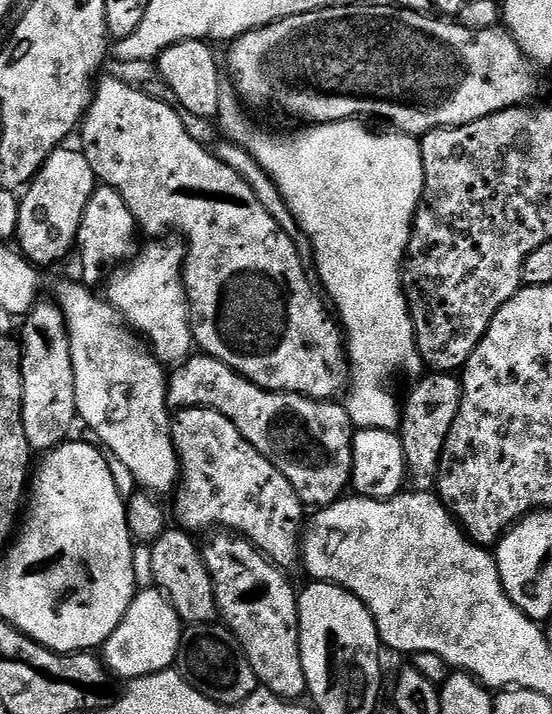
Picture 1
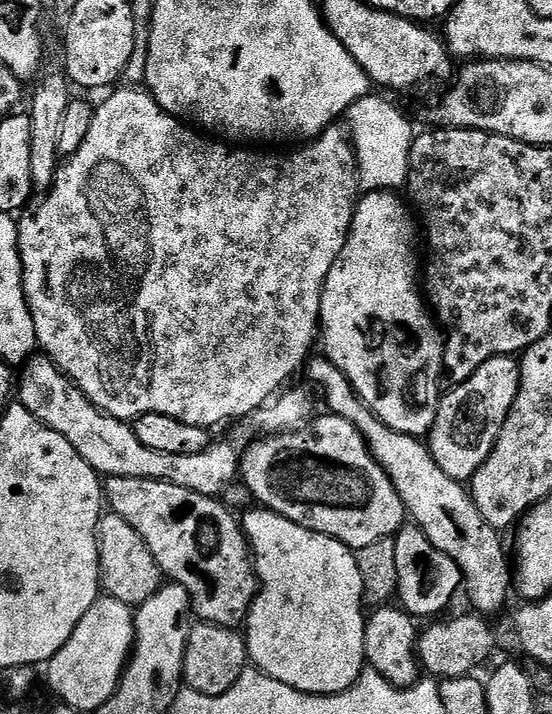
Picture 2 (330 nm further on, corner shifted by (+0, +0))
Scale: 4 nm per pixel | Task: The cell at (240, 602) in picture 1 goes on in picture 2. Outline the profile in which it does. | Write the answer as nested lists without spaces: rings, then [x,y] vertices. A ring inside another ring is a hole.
[[[110,476],[107,477],[103,490],[107,507],[118,518],[130,522],[130,526],[134,526],[138,534],[142,534],[142,542],[146,542],[150,554],[154,554],[154,562],[158,562],[161,573],[171,583],[183,586],[190,601],[191,611],[195,615],[197,612],[201,621],[235,629],[239,629],[247,621],[252,599],[258,591],[252,549],[244,537],[241,521],[223,499],[198,494],[194,490],[174,486],[165,480],[150,478]]]

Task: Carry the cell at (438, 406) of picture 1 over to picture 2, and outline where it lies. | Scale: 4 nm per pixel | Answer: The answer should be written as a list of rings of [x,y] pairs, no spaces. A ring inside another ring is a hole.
[[[495,356],[482,362],[466,382],[449,387],[441,395],[438,414],[430,426],[432,433],[426,436],[426,443],[434,462],[438,462],[438,467],[450,474],[450,478],[471,481],[472,475],[484,465],[502,434],[502,426],[519,389],[519,363],[510,356]]]

